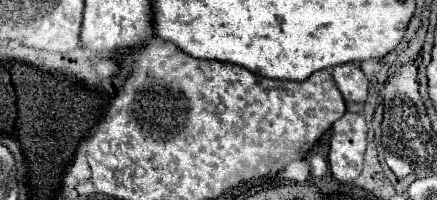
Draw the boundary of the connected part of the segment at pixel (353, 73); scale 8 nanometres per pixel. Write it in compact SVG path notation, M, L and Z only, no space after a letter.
M344 64L340 68L334 68L332 72L336 86L346 102L354 104L366 104L368 98L368 80L362 74L358 64Z

